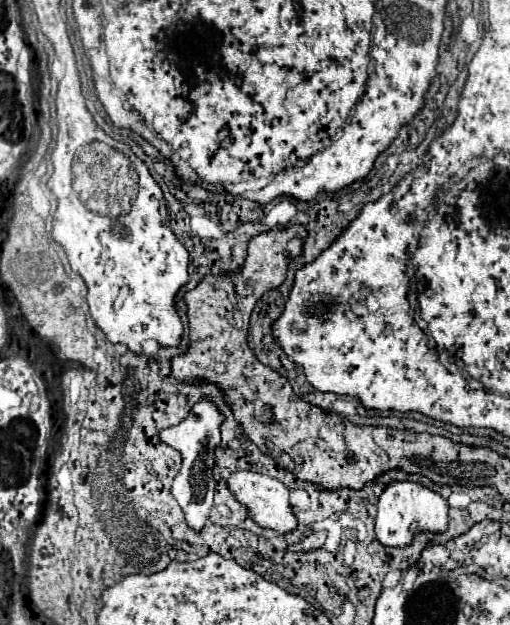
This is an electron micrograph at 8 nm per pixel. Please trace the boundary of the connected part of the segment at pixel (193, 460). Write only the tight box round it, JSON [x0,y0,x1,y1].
[159,401,223,533]

